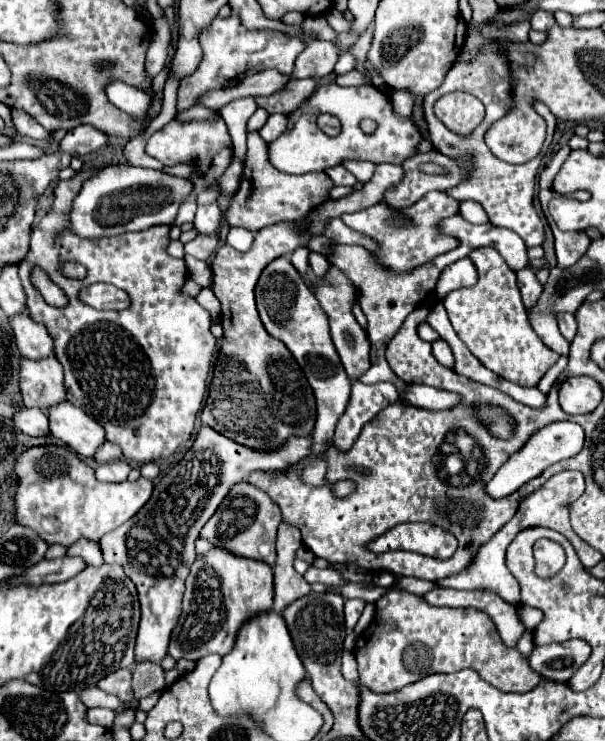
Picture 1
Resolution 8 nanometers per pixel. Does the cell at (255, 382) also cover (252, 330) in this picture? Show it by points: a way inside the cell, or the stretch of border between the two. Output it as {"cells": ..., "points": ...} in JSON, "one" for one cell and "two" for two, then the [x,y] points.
{"cells":"one","points":[[254,356]]}

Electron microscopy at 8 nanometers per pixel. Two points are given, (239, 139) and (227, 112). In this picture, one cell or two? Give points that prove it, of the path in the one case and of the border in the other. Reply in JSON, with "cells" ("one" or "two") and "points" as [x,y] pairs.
{"cells":"one","points":[[238,125]]}

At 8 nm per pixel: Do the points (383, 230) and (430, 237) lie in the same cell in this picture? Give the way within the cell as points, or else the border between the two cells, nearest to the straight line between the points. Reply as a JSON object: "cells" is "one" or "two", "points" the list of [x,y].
{"cells":"one","points":[[427,233]]}

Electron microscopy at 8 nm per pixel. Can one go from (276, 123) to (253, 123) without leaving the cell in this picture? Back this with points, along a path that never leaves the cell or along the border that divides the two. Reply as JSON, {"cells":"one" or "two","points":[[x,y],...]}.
{"cells":"two","points":[[259,131],[260,128],[262,128],[262,126],[264,126],[264,124],[266,123],[269,114]]}

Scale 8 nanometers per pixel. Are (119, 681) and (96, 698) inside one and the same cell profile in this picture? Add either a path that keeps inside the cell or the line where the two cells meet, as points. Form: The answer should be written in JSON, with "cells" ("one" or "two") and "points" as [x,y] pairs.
{"cells":"two","points":[[96,685],[100,690],[103,690],[108,694],[113,694],[114,696],[117,696],[124,704]]}

